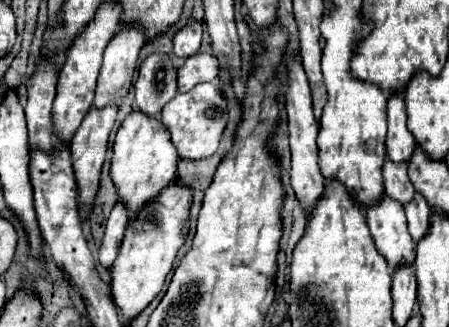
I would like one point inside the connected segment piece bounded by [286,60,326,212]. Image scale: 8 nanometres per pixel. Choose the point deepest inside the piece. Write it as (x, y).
(307, 180)

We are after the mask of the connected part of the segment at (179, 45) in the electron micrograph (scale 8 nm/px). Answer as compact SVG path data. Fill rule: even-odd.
M192 20L186 26L182 26L174 34L174 54L178 58L188 58L200 50L202 44L202 24Z

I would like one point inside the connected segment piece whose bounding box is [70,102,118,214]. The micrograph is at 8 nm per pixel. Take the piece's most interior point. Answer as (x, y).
(88, 146)

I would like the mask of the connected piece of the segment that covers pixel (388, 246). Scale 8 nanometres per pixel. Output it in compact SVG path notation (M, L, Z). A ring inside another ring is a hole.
M380 196L380 200L366 206L366 220L378 252L386 256L392 268L402 262L414 262L416 244L408 234L404 206L398 200L390 200L390 196Z

